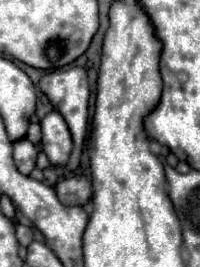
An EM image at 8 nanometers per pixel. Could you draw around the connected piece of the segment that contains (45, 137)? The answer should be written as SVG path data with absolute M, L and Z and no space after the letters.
M50 111L42 121L42 149L52 165L66 165L72 151L70 129L58 111Z

